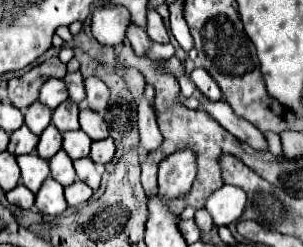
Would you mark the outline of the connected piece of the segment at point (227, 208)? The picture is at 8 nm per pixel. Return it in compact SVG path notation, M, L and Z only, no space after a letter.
M223 185L209 199L205 209L211 213L215 225L229 225L237 221L247 207L247 195L241 187Z

